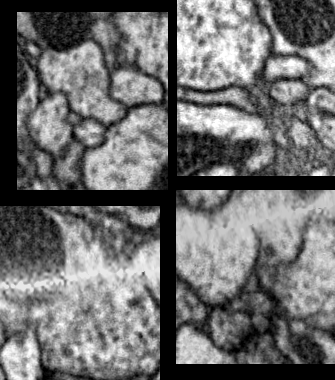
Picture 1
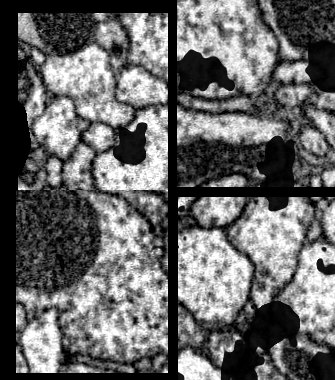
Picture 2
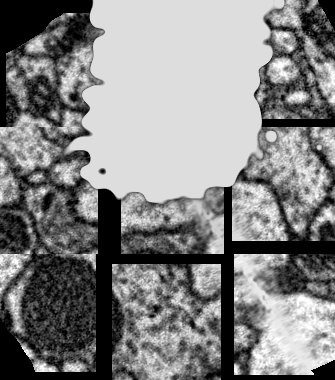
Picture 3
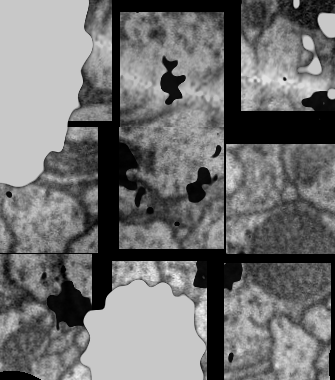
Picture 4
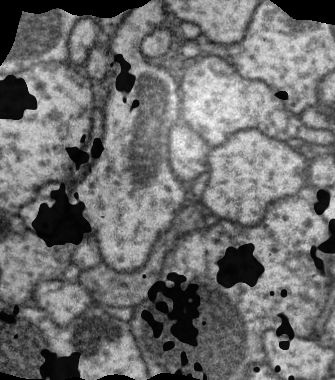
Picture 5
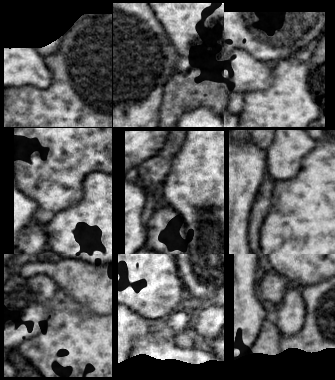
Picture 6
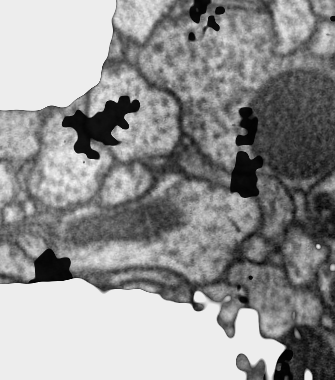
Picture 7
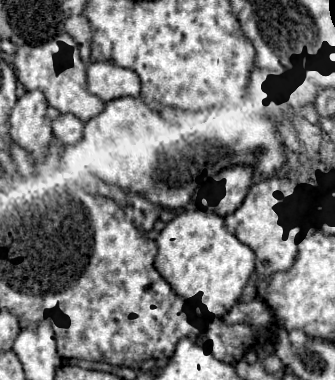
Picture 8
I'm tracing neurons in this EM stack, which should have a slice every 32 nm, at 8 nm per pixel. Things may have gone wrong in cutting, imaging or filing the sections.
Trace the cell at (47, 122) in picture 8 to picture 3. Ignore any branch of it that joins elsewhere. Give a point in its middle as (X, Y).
(2, 189)

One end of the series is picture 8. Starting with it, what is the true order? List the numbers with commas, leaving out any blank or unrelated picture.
8, 1, 2, 7, 5, 6, 4, 3

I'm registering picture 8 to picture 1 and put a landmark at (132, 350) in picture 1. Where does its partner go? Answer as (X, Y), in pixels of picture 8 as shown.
(147, 333)

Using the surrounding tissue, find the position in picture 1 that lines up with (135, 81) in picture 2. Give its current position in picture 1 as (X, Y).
(130, 79)

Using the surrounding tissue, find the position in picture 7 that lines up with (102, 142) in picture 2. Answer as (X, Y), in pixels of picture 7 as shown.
(255, 243)

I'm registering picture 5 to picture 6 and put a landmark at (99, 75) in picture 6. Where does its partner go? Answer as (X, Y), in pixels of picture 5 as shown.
(213, 330)

